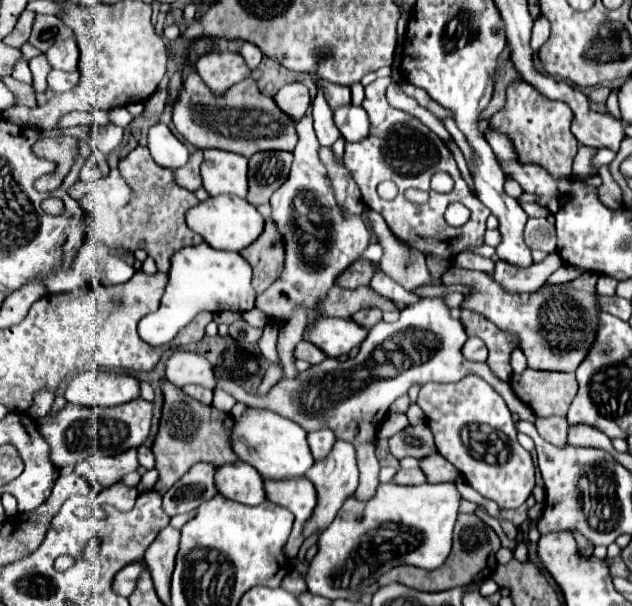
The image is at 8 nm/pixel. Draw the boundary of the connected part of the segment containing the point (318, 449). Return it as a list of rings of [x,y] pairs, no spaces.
[[[322,427],[322,429],[316,429],[316,431],[308,433],[308,443],[310,443],[314,459],[326,457],[326,453],[330,453],[334,441],[336,441],[334,431],[328,429],[328,427]]]

